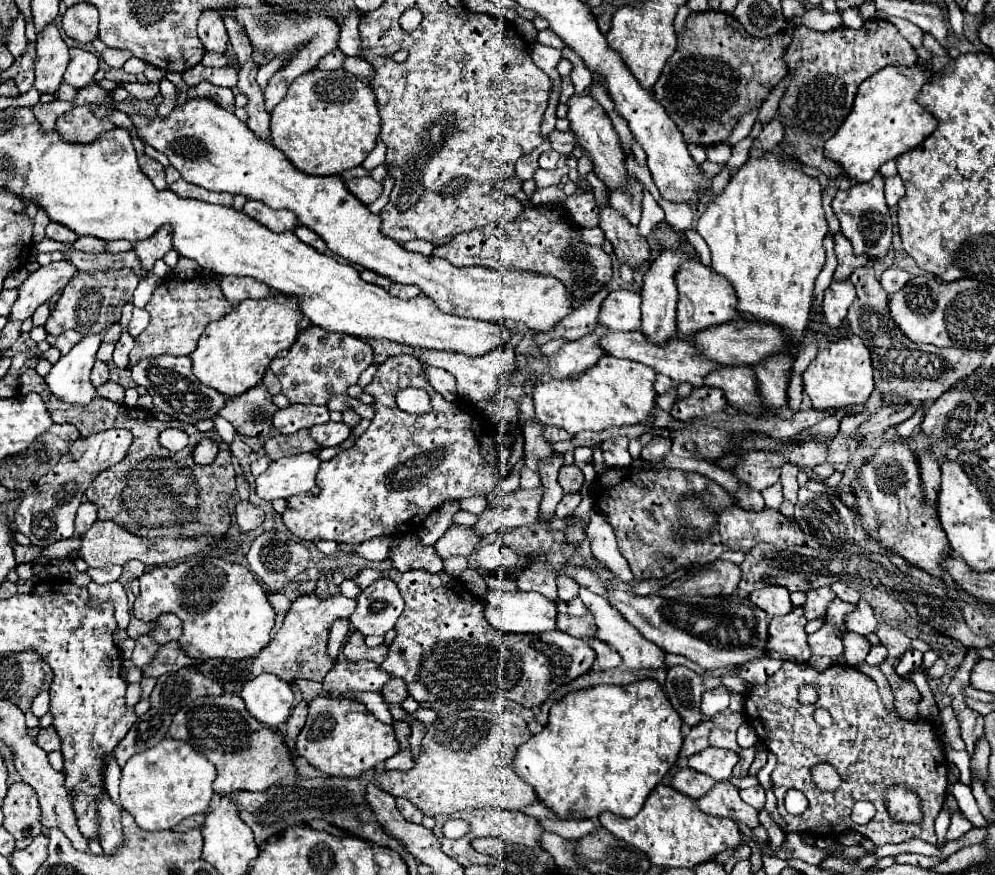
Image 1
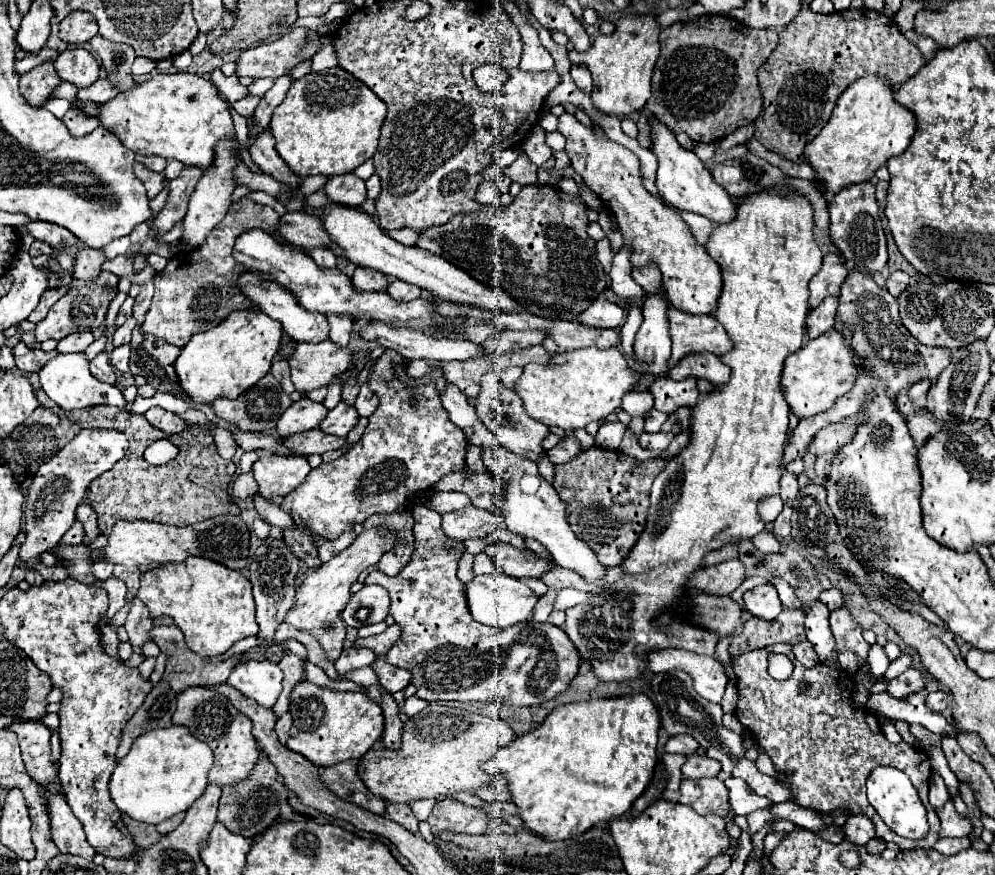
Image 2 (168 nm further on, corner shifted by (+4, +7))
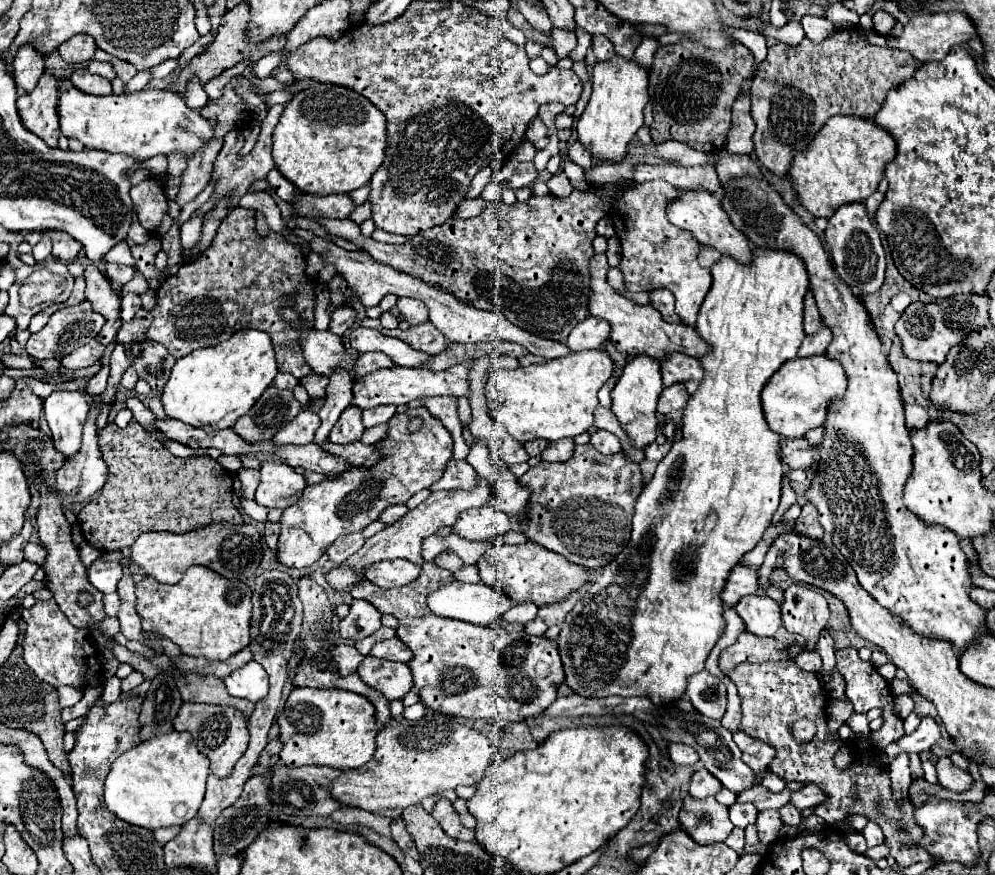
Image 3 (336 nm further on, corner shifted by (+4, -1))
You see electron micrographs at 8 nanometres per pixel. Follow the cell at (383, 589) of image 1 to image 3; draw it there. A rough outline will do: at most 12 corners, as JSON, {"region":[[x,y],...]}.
{"region":[[354,600],[340,636],[358,642],[380,626],[380,612]]}

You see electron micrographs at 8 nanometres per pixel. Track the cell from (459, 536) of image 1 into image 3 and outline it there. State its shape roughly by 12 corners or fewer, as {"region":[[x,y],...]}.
{"region":[[488,504],[462,512],[454,532],[486,540],[512,530],[512,520]]}

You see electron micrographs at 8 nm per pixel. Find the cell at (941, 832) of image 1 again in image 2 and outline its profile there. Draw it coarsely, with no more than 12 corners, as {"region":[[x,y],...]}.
{"region":[[940,774],[930,780],[930,804],[940,810],[948,790]]}

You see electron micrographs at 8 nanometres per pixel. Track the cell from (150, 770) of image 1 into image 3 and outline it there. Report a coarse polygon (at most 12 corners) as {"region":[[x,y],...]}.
{"region":[[190,732],[130,748],[104,802],[148,830],[184,824],[210,760]]}

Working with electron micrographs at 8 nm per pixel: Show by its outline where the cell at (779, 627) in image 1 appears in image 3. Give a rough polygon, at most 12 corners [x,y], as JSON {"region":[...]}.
{"region":[[784,626],[772,638],[742,632],[720,652],[730,674],[742,662],[794,660],[802,638]]}

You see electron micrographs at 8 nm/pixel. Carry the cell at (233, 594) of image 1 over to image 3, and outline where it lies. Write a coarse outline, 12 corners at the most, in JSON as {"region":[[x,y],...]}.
{"region":[[206,566],[136,584],[142,632],[228,660],[250,642],[250,588]]}

